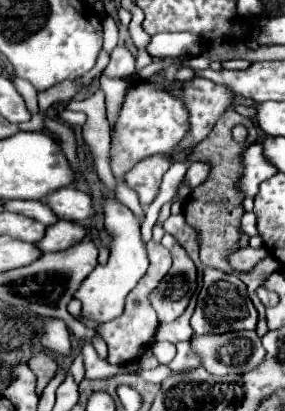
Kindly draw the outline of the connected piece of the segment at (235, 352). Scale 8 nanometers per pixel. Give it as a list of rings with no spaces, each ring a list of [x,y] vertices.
[[[254,331],[200,337],[196,353],[200,353],[204,369],[212,375],[242,375],[258,367],[266,357],[266,349]]]

